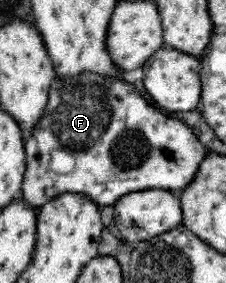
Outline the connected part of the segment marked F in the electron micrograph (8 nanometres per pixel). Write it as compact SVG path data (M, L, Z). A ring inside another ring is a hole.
M79 74L69 80L54 78L49 88L49 99L39 124L25 140L26 171L22 184L22 199L32 207L67 192L83 194L101 207L114 205L130 192L163 188L183 190L195 178L199 164L207 156L199 138L182 120L169 117L162 109L149 106L147 100L127 82L115 82L100 74ZM55 149L69 149L75 155L75 168L67 174L51 170L50 154Z

